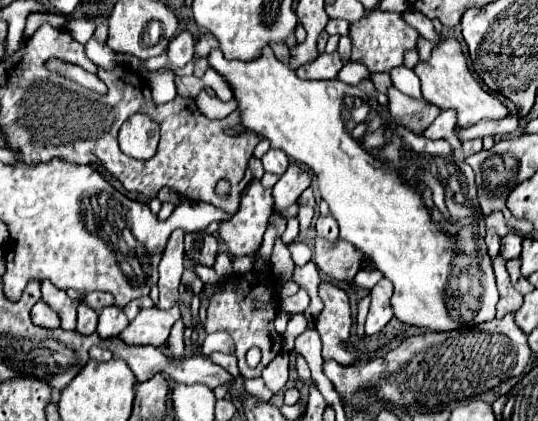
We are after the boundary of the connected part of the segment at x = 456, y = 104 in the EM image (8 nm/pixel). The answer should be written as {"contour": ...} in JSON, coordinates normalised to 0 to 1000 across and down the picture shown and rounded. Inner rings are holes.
{"contour":[[[825,93],[814,112],[803,116],[803,135],[796,145],[777,145],[770,173],[784,192],[784,226],[792,240],[818,259],[848,259],[851,297],[874,302],[896,283],[937,283],[944,278],[944,254],[914,221],[900,216],[892,197],[870,164],[870,150],[859,131],[859,112],[848,93]]]}

